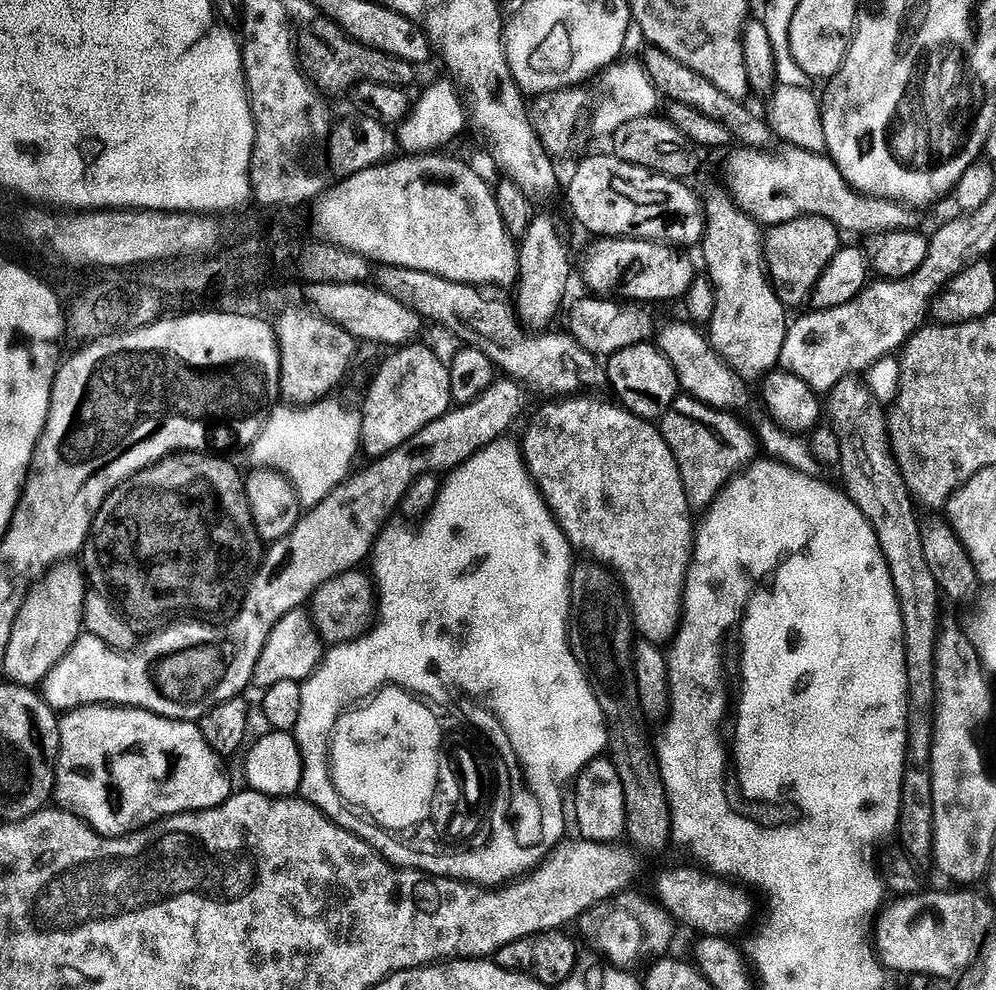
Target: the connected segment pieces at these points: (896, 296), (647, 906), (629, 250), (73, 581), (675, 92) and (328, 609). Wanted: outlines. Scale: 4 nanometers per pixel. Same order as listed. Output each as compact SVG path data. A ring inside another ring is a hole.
M872 282L842 306L810 310L789 323L779 367L801 378L815 392L826 394L850 373L863 373L881 357L899 351L921 327L924 312L937 294L934 288L884 288Z
M636 890L621 892L611 900L595 904L578 921L580 932L588 939L589 946L597 948L613 964L611 966L613 969L637 970L636 968L640 967L643 969L649 962L655 962L669 955L668 947L676 936L677 921L673 920L663 904L657 902L651 895L648 896L639 896Z
M600 238L596 240L597 244L593 246L588 252L588 284L593 288L591 290L596 294L614 294L610 292L617 292L620 296L625 296L625 301L634 302L630 300L676 300L679 301L681 298L688 293L690 286L696 280L698 275L698 269L692 265L692 260L687 256L687 251L681 250L676 246L669 246L664 242L657 242L654 240L639 240L639 239L621 239L621 238Z
M61 562L48 569L24 599L22 610L10 634L10 646L2 668L9 681L25 686L40 686L48 672L76 645L84 626L84 598L90 588L79 563Z
M651 46L645 49L642 65L661 97L682 102L682 106L691 106L692 109L698 110L698 114L706 114L706 118L714 118L714 122L719 122L721 126L726 126L726 130L730 130L733 141L741 140L739 143L745 147L763 149L771 145L768 143L774 140L772 126L763 115L760 117L758 113L751 112L747 108L749 106L747 103L730 98L730 94L718 90L718 86L714 86L710 78L702 78L702 74L690 70L690 66L666 54L666 50Z
M363 571L342 572L330 582L326 582L313 594L310 601L310 615L320 633L320 639L328 646L347 646L354 640L361 640L372 631L378 620L378 589L371 575L363 576Z

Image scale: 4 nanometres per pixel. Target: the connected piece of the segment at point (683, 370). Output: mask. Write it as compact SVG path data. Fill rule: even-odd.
M689 321L670 322L656 334L656 346L665 358L675 366L675 374L681 389L688 396L709 408L730 410L740 400L739 379L711 346L707 335Z

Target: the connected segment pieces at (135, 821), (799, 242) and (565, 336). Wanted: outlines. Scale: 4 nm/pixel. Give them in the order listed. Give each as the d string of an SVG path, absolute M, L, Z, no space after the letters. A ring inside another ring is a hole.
M93 704L87 708L76 708L60 720L60 752L56 756L56 790L54 800L66 812L72 812L84 821L99 836L126 836L130 832L147 829L170 816L180 816L184 812L205 812L211 808L221 808L234 795L232 780L224 769L225 761L206 742L200 733L199 723L187 720L167 720L165 716L155 716L141 708L121 708L106 704Z
M820 216L790 218L783 226L772 226L763 237L764 267L785 306L809 303L813 289L828 263L840 253L842 233Z
M389 264L375 269L374 284L407 308L414 309L425 321L436 319L471 347L482 350L505 377L519 382L527 391L529 388L540 396L548 396L544 398L571 398L585 390L596 394L599 388L609 387L608 370L601 357L587 352L567 331L525 334L513 309L500 300L483 296L479 287Z

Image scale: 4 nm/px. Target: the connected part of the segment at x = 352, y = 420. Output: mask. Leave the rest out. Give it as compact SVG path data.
M289 310L283 311L282 318L276 322L281 362L280 398L294 406L312 405L309 408L273 407L254 451L261 465L283 473L294 489L301 493L327 494L336 485L344 483L353 471L352 459L362 448L360 416L343 408L336 400L320 399L343 380L358 342L348 331L323 316L311 311Z

